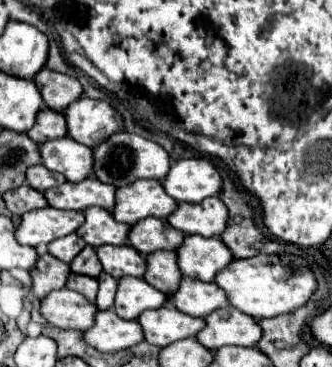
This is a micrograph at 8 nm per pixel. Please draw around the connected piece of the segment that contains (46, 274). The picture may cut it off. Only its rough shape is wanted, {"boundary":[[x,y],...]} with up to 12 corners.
{"boundary":[[45,253],[33,277],[33,293],[43,299],[63,289],[69,265]]}

